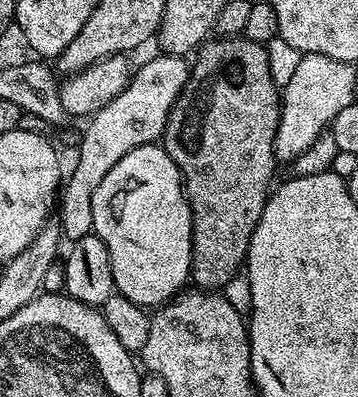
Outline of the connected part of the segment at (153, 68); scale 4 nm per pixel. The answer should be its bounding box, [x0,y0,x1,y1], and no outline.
[57,53,189,240]

